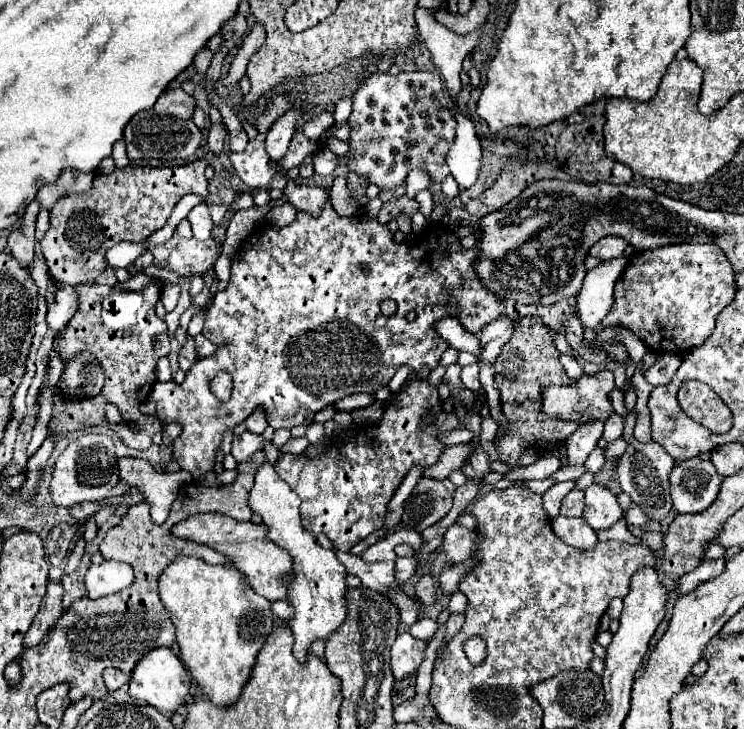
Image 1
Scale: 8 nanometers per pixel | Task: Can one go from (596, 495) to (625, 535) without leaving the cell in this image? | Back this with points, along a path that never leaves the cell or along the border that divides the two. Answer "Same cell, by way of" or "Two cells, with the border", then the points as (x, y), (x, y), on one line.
Two cells, with the border (596, 531), (611, 528), (611, 526), (614, 526), (617, 522), (619, 522), (619, 520), (624, 519)

